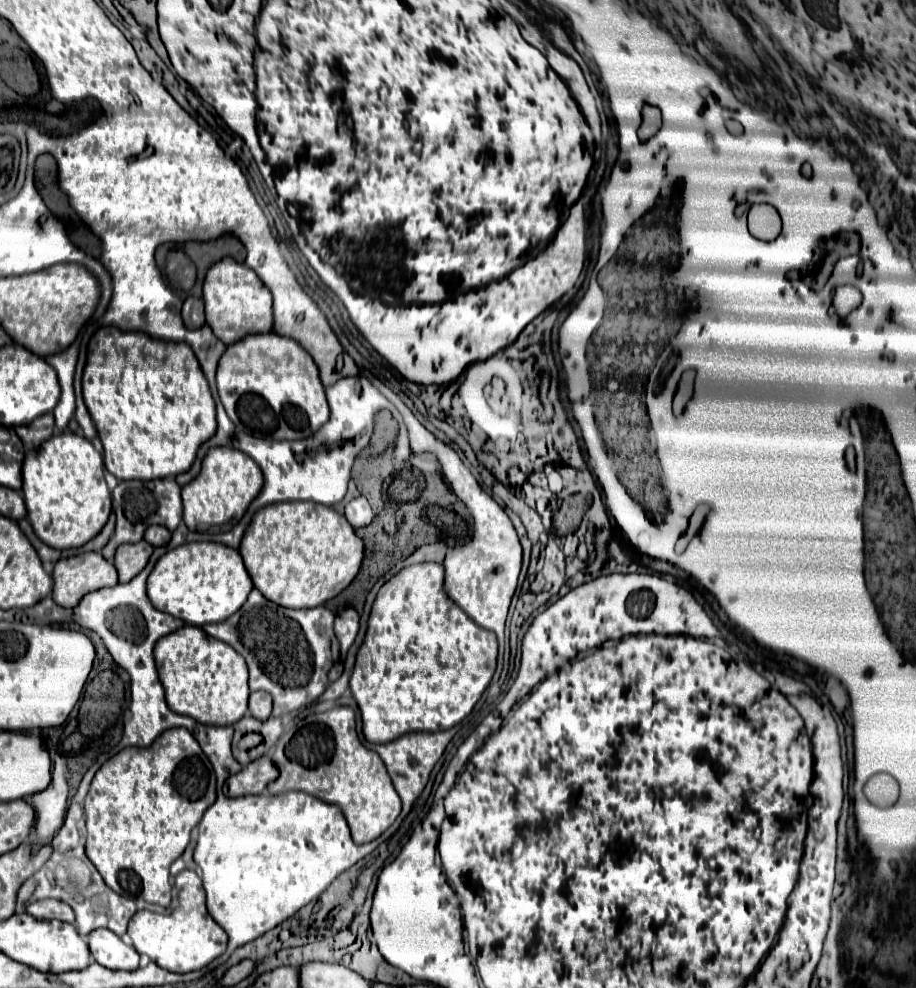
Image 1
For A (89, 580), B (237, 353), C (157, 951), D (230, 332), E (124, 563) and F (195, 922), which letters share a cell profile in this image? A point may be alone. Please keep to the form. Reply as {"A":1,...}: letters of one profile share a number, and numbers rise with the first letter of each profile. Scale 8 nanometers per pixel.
{"A":1,"B":2,"C":3,"D":4,"E":5,"F":3}

